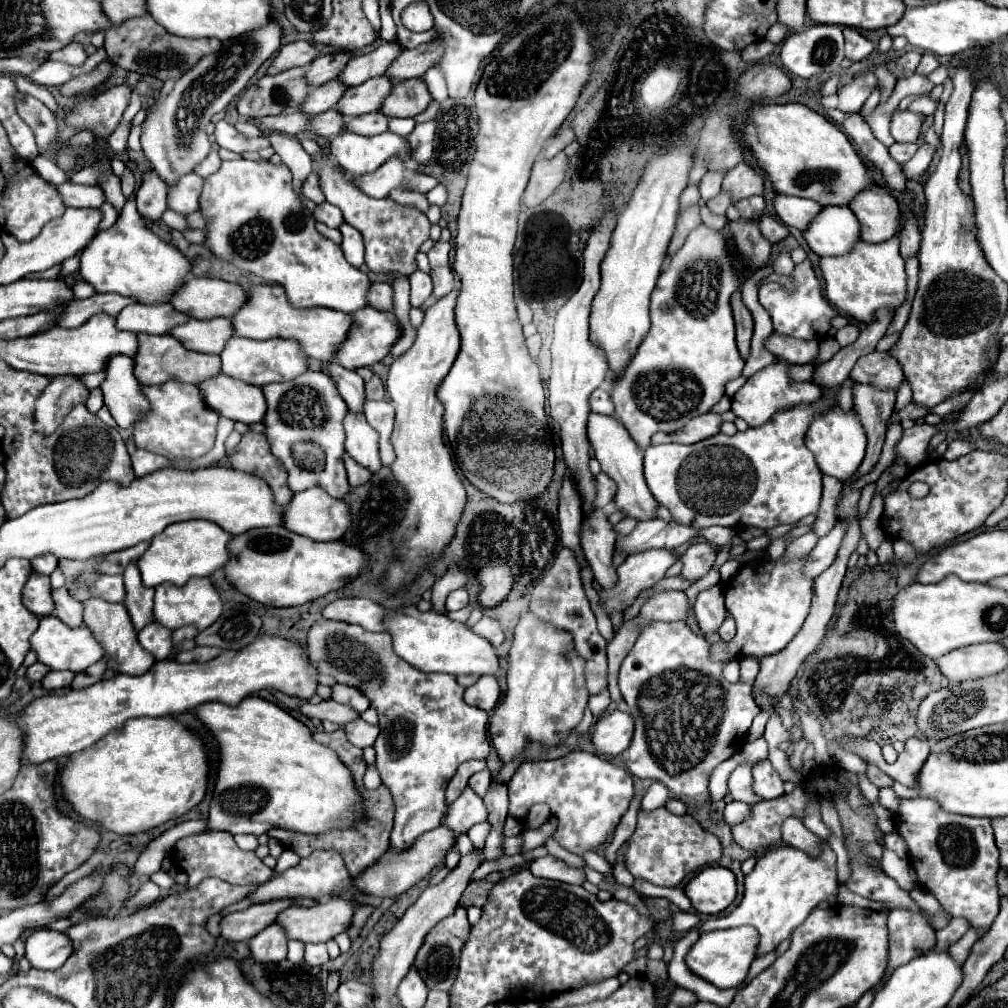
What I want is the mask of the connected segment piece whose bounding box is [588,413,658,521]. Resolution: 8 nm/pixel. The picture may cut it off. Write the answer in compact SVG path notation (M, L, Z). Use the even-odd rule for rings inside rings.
M590 413L588 417L588 441L594 449L594 455L598 459L598 463L602 465L602 471L612 477L618 485L614 503L620 511L624 511L628 517L646 521L650 517L654 517L654 509L656 509L656 499L652 497L646 481L644 481L644 473L642 473L642 451L634 445L630 433L624 429L624 425L612 417L612 415L600 415L600 413Z

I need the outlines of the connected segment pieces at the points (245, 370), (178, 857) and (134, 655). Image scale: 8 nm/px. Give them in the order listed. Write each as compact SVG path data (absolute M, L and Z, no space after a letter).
M232 337L224 351L220 353L222 359L222 373L240 379L250 385L268 385L268 383L280 383L280 381L292 381L294 377L302 375L308 369L306 355L302 355L296 341L290 339L268 339L268 341L254 341L254 339L242 339Z
M212 831L212 833L200 833L200 835L190 835L174 845L174 863L178 869L188 873L188 885L194 887L206 877L218 877L226 883L232 885L262 885L268 879L274 877L274 871L266 867L252 851L242 851L234 843L230 833L224 831Z
M104 599L84 601L84 625L92 631L96 641L100 641L108 669L112 669L116 673L142 675L152 667L154 657L140 647L140 643L136 639L136 631L130 621L130 615L122 603L108 603Z

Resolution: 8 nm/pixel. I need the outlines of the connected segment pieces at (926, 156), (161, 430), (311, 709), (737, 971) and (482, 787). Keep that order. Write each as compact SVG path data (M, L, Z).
M920 145L920 149L916 151L916 155L902 165L902 173L904 173L906 181L920 177L928 169L932 157L934 157L934 149L930 145Z
M166 381L164 385L146 385L142 387L142 393L150 401L150 411L144 419L134 423L136 447L164 455L168 459L196 459L212 449L216 439L216 423L220 415L202 401L196 385L184 385L182 381Z
M322 701L318 705L312 705L312 703L304 703L302 709L300 709L306 717L316 717L316 719L328 719L332 723L338 723L338 725L346 725L354 719L358 719L360 715L350 707L350 705L340 705L336 701Z
M736 927L736 929L702 933L700 939L688 951L686 965L694 975L716 985L718 989L738 987L746 979L750 963L756 957L756 945L758 945L758 935L752 927Z
M488 767L486 769L482 769L480 773L474 773L472 777L470 777L470 781L468 781L468 785L472 785L472 789L482 797L484 793L486 793L486 789L488 789L488 785L490 785L490 771L488 771Z

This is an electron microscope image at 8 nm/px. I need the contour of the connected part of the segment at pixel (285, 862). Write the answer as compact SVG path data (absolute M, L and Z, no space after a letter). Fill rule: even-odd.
M284 849L282 851L282 855L278 857L278 865L276 865L276 873L278 875L282 875L286 869L290 869L290 867L296 867L298 865L298 861L300 861L300 857L294 853L294 851L290 851L290 849Z

